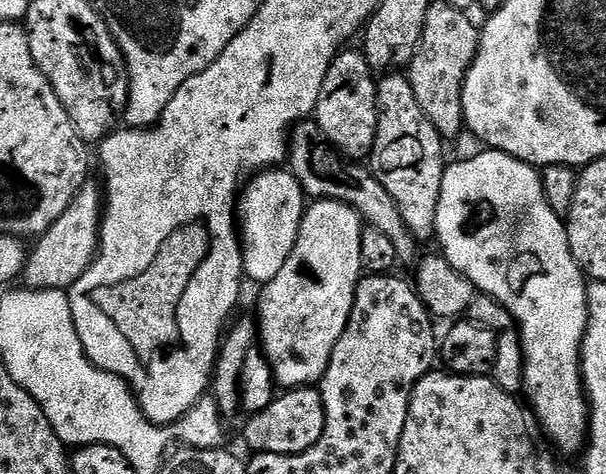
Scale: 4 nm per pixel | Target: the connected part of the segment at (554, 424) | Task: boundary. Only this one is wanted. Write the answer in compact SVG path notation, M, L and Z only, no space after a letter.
M495 149L482 152L444 168L434 240L439 241L441 255L461 276L509 311L525 355L523 393L531 400L540 427L561 452L580 452L589 440L589 406L579 361L589 319L589 281L573 259L564 218L558 217L545 200L540 170Z

